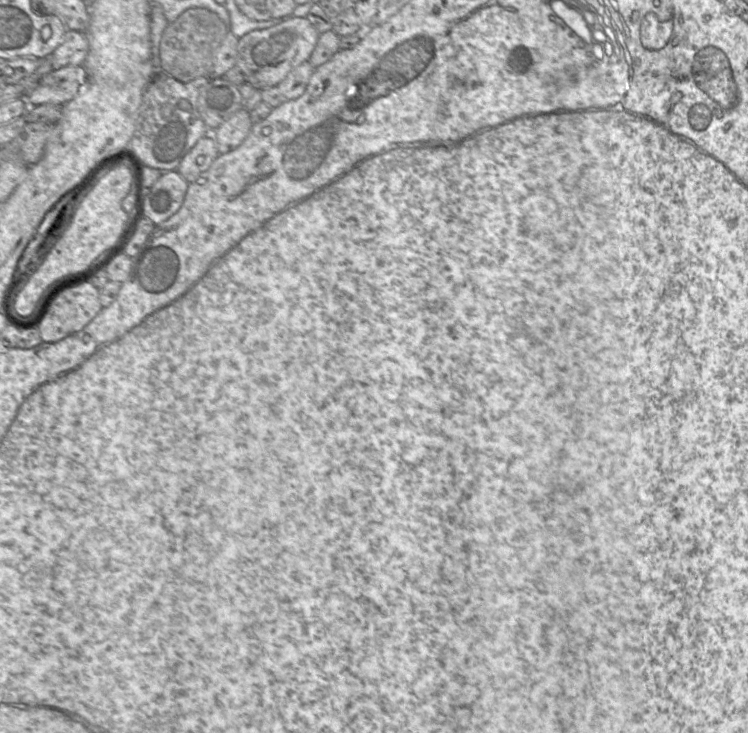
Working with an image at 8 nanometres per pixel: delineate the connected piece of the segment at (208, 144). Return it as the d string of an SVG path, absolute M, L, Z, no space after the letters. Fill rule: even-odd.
M208 132L184 155L176 170L190 183L206 171L218 155L215 139Z

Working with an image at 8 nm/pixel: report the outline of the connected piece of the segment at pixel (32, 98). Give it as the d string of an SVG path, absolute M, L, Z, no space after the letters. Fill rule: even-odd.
M83 65L54 69L43 76L38 85L27 95L27 105L65 104L73 99L87 80Z

